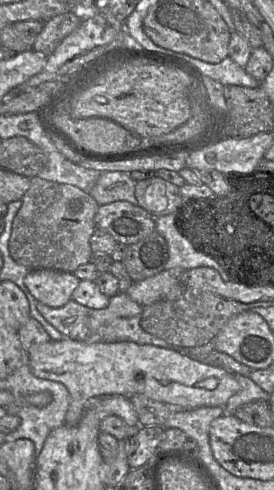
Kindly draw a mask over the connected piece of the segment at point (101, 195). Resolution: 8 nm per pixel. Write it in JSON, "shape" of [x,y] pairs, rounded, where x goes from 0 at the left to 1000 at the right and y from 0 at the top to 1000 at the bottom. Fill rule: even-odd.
{"shape":[[[449,349],[372,351],[325,396],[361,420],[420,410],[504,418],[493,402],[496,373],[471,353]]]}

